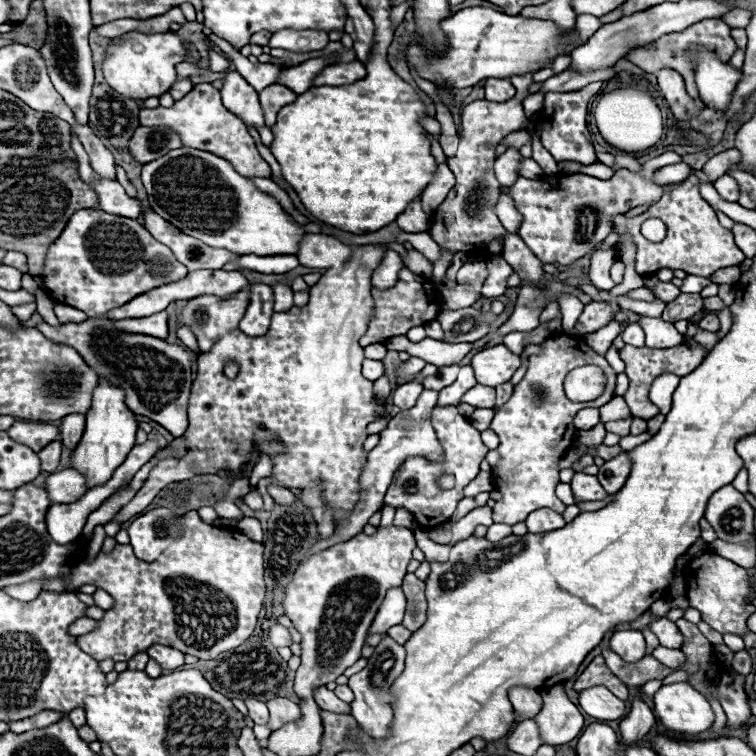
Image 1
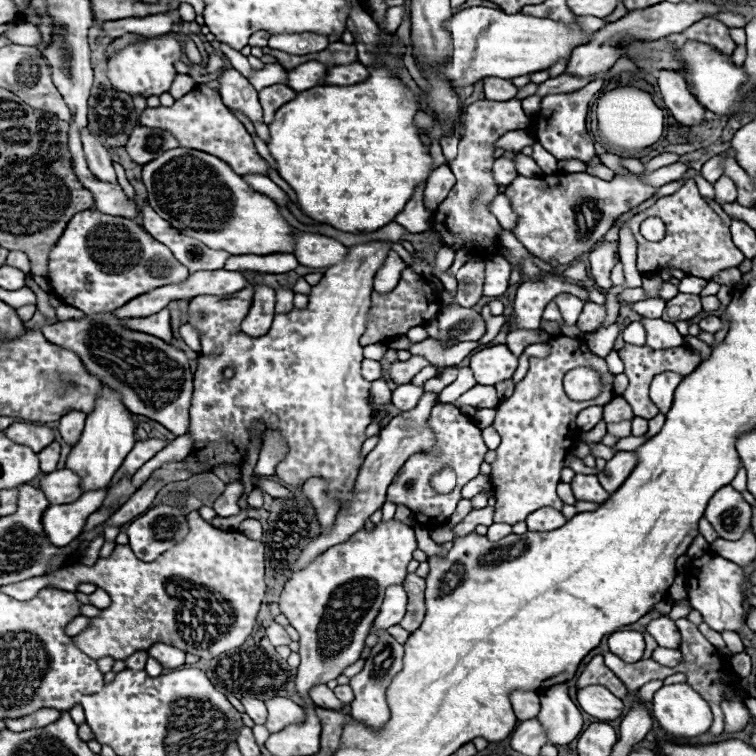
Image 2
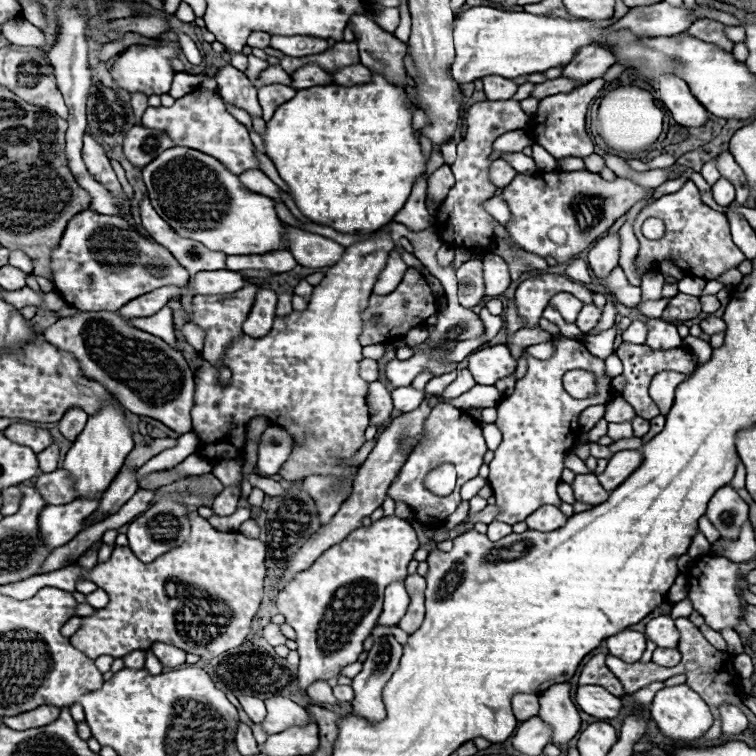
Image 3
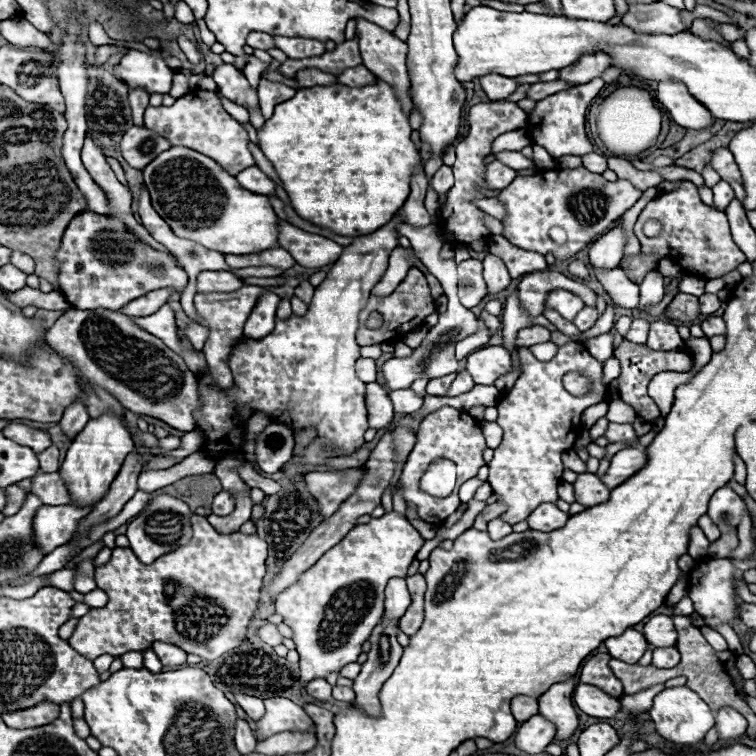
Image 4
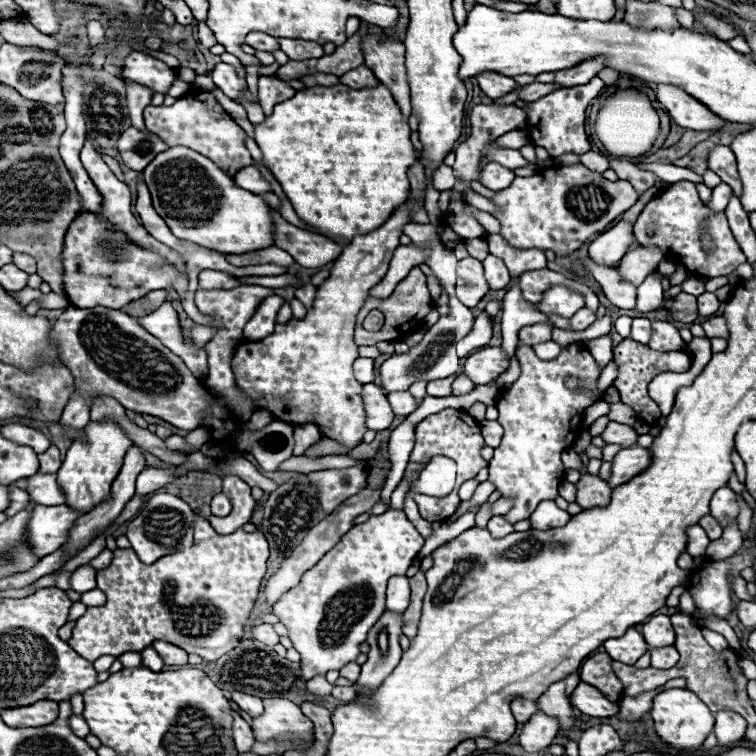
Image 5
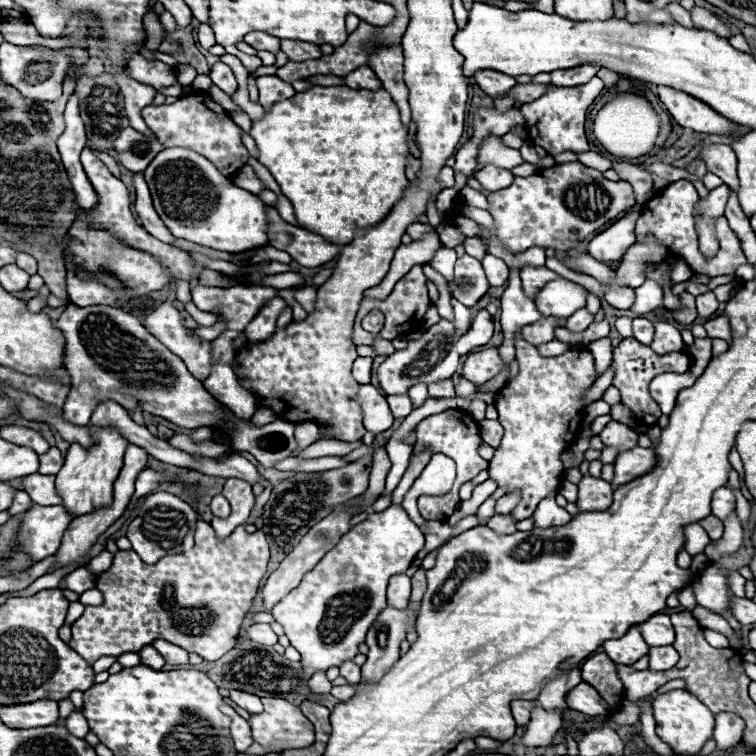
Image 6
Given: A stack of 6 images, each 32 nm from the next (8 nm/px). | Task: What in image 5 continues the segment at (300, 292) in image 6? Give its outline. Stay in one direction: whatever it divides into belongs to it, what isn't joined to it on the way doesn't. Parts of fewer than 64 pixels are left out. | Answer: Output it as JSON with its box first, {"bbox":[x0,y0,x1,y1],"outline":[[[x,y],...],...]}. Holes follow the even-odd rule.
{"bbox":[296,284,316,310],"outline":[[[302,284],[300,288],[296,288],[296,298],[306,306],[306,310],[312,308],[314,296],[316,296],[316,286],[312,286],[312,284]]]}

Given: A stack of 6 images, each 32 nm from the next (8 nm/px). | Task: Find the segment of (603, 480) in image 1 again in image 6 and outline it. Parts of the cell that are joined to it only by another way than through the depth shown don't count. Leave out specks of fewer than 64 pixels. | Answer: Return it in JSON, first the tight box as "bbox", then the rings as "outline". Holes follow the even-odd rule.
{"bbox":[614,448,658,486],"outline":[[[632,448],[626,452],[620,452],[614,462],[614,486],[622,486],[632,482],[632,478],[648,474],[658,462],[658,456],[654,448]]]}

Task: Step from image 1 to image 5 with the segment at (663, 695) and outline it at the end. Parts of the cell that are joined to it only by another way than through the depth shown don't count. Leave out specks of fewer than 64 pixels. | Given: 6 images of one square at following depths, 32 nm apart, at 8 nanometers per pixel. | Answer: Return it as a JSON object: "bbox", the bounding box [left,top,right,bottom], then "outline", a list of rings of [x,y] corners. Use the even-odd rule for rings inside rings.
{"bbox":[650,688,714,754],"outline":[[[672,688],[672,690],[660,692],[654,698],[650,714],[654,718],[656,734],[664,742],[668,742],[672,748],[676,748],[678,752],[692,754],[692,752],[700,750],[700,746],[704,744],[708,734],[714,730],[714,714],[710,712],[710,708],[696,694],[692,694],[686,688]]]}

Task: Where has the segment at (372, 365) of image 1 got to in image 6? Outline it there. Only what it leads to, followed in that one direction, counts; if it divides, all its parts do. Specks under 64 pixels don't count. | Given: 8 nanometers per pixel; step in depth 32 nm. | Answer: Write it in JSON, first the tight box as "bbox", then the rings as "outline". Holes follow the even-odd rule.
{"bbox":[352,358,372,384],"outline":[[[356,358],[354,366],[352,366],[352,376],[358,384],[368,384],[370,382],[370,370],[372,370],[372,358]]]}

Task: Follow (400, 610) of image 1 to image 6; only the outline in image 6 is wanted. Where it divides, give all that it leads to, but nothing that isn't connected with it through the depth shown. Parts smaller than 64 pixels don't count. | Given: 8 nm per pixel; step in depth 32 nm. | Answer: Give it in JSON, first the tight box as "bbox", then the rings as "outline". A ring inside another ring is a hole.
{"bbox":[388,574,410,608],"outline":[[[394,574],[388,584],[388,604],[394,608],[404,608],[410,598],[410,576]]]}

